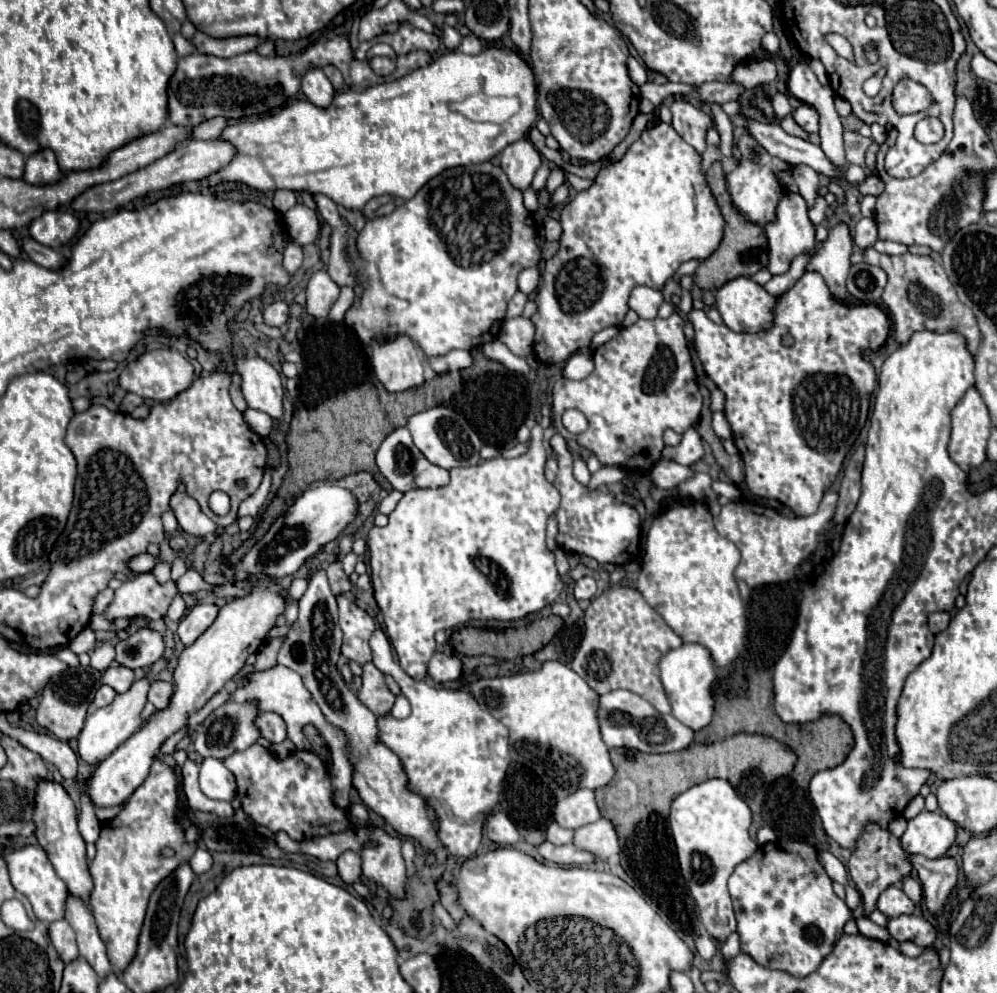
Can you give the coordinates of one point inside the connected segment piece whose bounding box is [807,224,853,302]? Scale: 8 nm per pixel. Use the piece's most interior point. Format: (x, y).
(832, 259)

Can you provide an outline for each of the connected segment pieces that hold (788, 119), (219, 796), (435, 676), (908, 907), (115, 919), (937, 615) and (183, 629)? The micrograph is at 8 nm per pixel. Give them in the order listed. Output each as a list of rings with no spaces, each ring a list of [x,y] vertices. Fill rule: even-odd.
[[[787,114],[779,124],[781,124],[781,128],[783,128],[787,134],[793,134],[793,136],[799,136],[799,138],[805,138],[805,140],[807,140],[807,132],[801,130],[801,126],[797,126],[797,122],[793,120],[793,114]]]
[[[205,758],[201,764],[199,786],[205,796],[213,800],[231,802],[235,798],[235,778],[217,758]]]
[[[433,654],[427,666],[427,674],[433,682],[449,682],[457,680],[461,676],[461,660],[457,656],[445,656],[445,654]]]
[[[889,886],[877,900],[877,908],[887,916],[895,918],[901,914],[913,914],[915,904],[905,896],[905,892],[899,886]]]
[[[157,756],[147,780],[129,796],[121,812],[103,824],[101,836],[95,842],[97,856],[89,864],[95,888],[91,892],[89,906],[107,946],[109,962],[117,972],[125,970],[137,952],[137,936],[143,926],[151,892],[167,874],[189,862],[197,850],[197,842],[185,840],[185,832],[175,818],[177,800],[175,770]],[[165,846],[173,848],[175,856],[161,858],[159,850]]]
[[[933,612],[933,614],[929,614],[929,630],[933,634],[939,634],[941,630],[945,630],[949,626],[949,620],[951,620],[951,616],[947,612]]]
[[[197,604],[195,608],[191,608],[179,622],[179,638],[185,646],[191,646],[217,618],[219,606],[215,604]]]

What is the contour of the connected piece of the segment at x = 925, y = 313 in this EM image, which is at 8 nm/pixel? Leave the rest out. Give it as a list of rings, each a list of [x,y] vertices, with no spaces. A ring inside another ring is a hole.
[[[867,248],[865,252],[865,262],[879,266],[887,272],[887,286],[881,296],[883,308],[887,310],[891,322],[893,322],[893,336],[899,344],[909,342],[909,338],[917,330],[933,330],[933,332],[959,332],[965,342],[967,350],[975,356],[981,332],[975,320],[975,314],[957,298],[957,292],[953,284],[949,282],[943,266],[933,260],[931,256],[919,256],[919,254],[901,254],[901,256],[887,256],[879,254],[875,248]]]

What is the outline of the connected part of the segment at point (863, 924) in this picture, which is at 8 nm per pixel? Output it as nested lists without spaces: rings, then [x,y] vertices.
[[[857,918],[857,928],[863,936],[867,938],[875,938],[875,940],[881,940],[881,942],[887,942],[889,940],[889,932],[887,928],[881,928],[877,926],[875,922],[871,922],[869,918]]]

